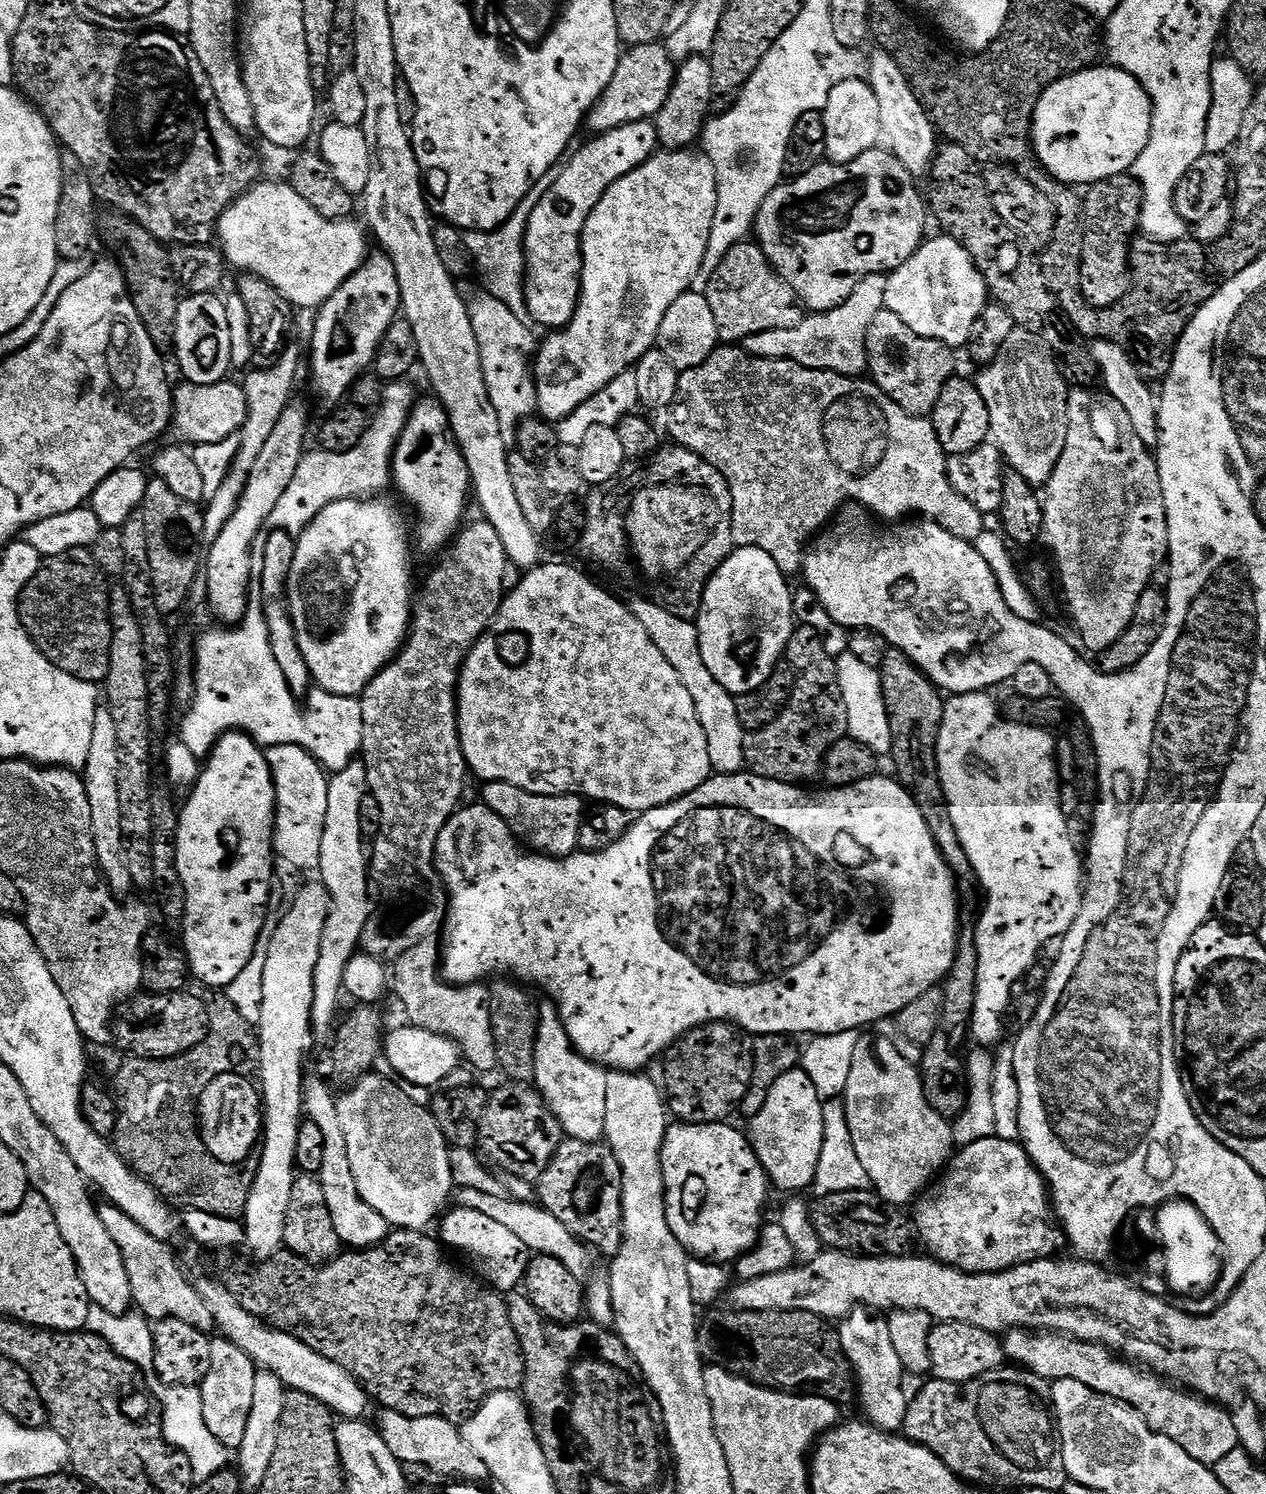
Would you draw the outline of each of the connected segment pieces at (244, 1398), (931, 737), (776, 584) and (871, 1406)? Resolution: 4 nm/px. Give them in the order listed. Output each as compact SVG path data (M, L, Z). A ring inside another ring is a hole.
M230 1339L212 1340L212 1366L210 1374L199 1385L202 1394L204 1417L214 1438L218 1438L229 1450L239 1449L250 1412L254 1406L254 1384L258 1375L256 1363Z
M888 651L884 664L878 671L892 731L890 760L896 763L895 779L899 780L900 785L916 799L916 804L930 826L930 834L940 847L940 853L944 855L944 861L947 862L952 875L956 877L959 887L975 889L978 884L976 871L970 862L970 854L966 854L966 846L962 846L962 838L958 838L954 818L950 818L952 808L944 796L944 787L940 781L938 749L940 731L944 725L945 697L931 678L904 652Z
M740 546L729 552L706 586L702 610L694 621L700 635L702 660L716 681L734 697L758 690L758 686L771 678L787 653L792 632L798 626L793 604L794 588L788 585L788 580L766 550Z
M863 1306L855 1308L849 1316L839 1321L838 1331L842 1350L852 1363L858 1381L858 1404L864 1407L867 1423L884 1432L899 1433L904 1427L910 1403L910 1392L904 1389L906 1369L900 1361L898 1350L890 1338L890 1326L883 1315Z

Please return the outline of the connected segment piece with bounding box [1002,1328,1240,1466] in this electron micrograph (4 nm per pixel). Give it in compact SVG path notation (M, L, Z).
M1027 1328L1009 1331L1002 1343L1004 1353L1013 1365L1023 1366L1044 1380L1077 1380L1095 1392L1134 1406L1154 1431L1178 1442L1178 1446L1198 1462L1214 1466L1222 1462L1226 1454L1240 1447L1238 1430L1234 1430L1234 1415L1227 1407L1213 1403L1186 1387L1177 1386L1163 1375L1137 1366L1131 1359L1119 1360L1111 1347L1091 1340L1078 1340L1055 1330Z

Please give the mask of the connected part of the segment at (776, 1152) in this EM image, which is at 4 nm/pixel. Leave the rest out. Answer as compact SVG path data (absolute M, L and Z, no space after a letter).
M797 1066L774 1082L762 1110L751 1117L752 1148L769 1181L788 1192L784 1194L800 1194L803 1188L813 1187L824 1144L824 1103L814 1082Z

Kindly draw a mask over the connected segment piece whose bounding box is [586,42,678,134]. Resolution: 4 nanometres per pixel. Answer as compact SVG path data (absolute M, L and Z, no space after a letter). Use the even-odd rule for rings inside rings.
M663 43L638 44L629 47L620 57L620 65L610 86L606 88L599 102L586 117L586 128L592 134L609 132L630 122L652 120L670 98L676 82L678 64Z

